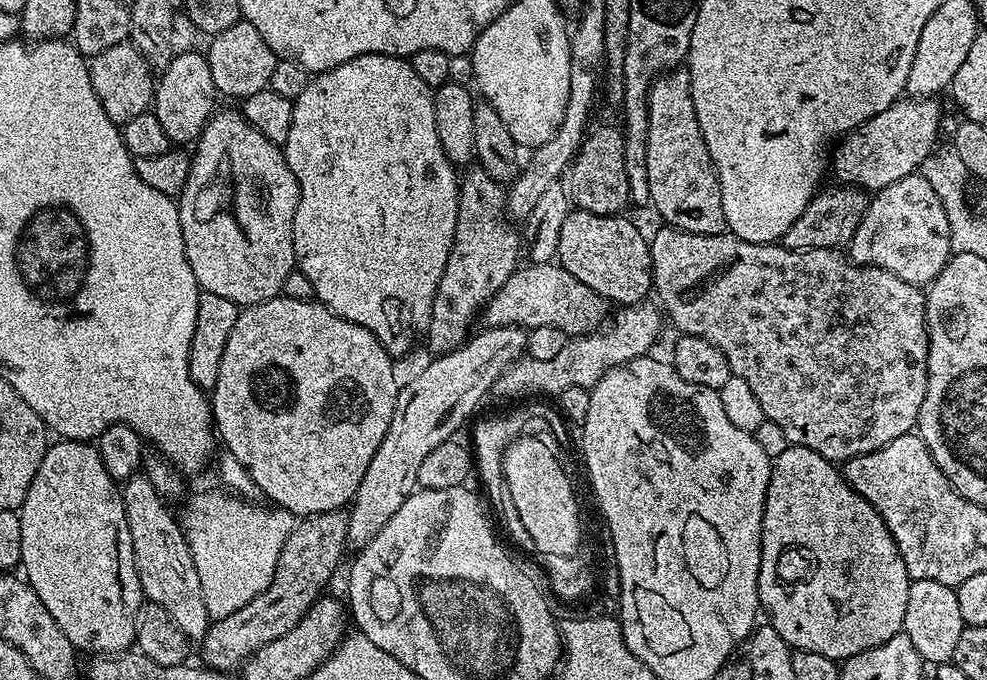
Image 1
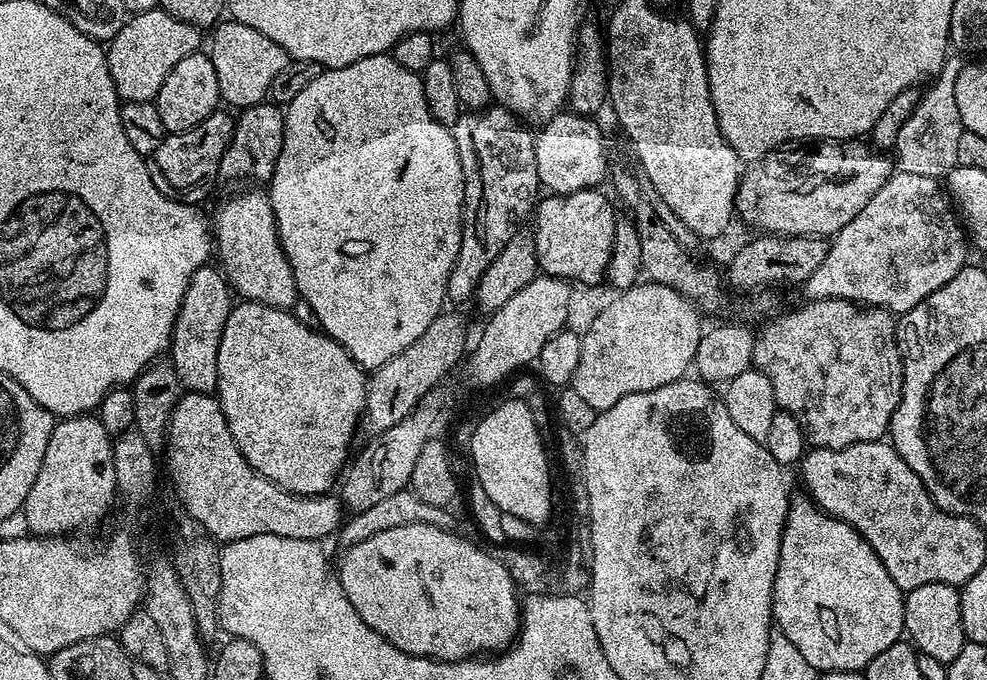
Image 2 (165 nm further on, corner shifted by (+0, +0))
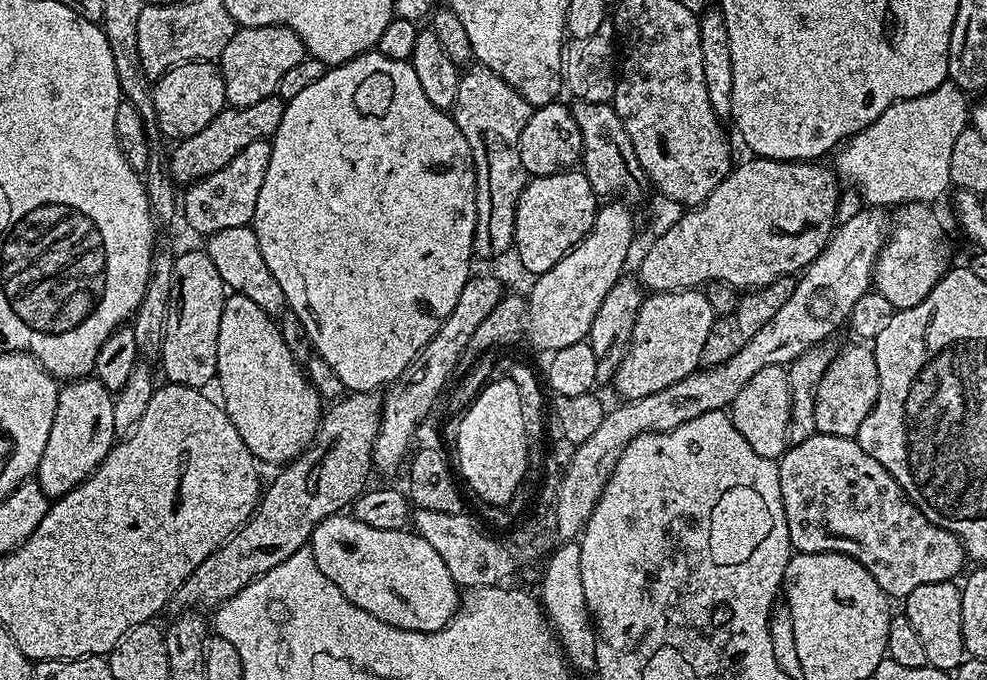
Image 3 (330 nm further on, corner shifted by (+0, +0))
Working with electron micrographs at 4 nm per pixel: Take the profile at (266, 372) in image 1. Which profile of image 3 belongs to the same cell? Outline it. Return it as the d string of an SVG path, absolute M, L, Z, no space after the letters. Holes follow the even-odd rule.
M232 294L222 306L222 322L218 326L218 366L216 380L224 413L234 422L234 430L242 434L242 442L257 461L283 466L299 457L313 440L322 419L322 401L309 382L301 365L296 363L280 333L279 323L267 316L262 306L257 306L243 294Z

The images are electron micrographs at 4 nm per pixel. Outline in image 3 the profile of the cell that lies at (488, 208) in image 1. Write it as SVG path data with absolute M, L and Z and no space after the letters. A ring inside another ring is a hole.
M473 63L460 77L458 98L450 115L466 138L476 167L476 225L472 250L479 259L480 256L484 260L500 256L513 247L516 203L530 179L518 154L518 142L522 126L532 117L532 109L533 105L528 104L514 86L498 78L485 64Z

